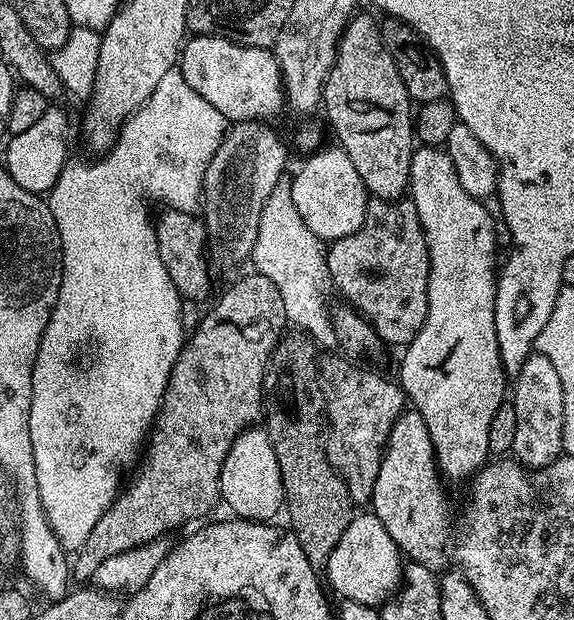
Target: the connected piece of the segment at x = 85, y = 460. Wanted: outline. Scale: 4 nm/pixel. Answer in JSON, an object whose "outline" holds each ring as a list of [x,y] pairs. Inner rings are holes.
{"outline":[[[178,67],[171,68],[161,77],[161,82],[157,82],[157,90],[153,90],[151,97],[123,123],[114,146],[106,155],[102,158],[95,158],[92,164],[86,164],[85,161],[75,160],[75,158],[68,159],[57,182],[51,187],[46,197],[49,210],[57,222],[57,234],[61,238],[63,273],[57,302],[51,311],[49,326],[45,326],[45,334],[41,334],[41,342],[35,359],[35,404],[32,409],[31,431],[35,441],[35,455],[38,456],[39,482],[43,493],[45,514],[48,520],[53,522],[55,537],[62,542],[64,549],[78,550],[85,542],[85,538],[89,538],[89,530],[97,526],[97,518],[101,518],[101,514],[105,514],[105,510],[116,499],[121,488],[119,463],[138,446],[139,439],[146,430],[148,433],[149,427],[156,421],[163,402],[163,395],[167,392],[171,371],[185,343],[185,332],[183,336],[184,301],[165,270],[165,262],[161,262],[161,254],[157,250],[153,216],[152,213],[147,213],[146,200],[156,200],[163,208],[198,213],[203,199],[205,170],[217,146],[221,146],[228,127],[229,122],[223,117],[221,110],[217,110],[217,106],[209,106],[209,102],[205,102],[205,98],[201,98],[201,94],[197,94],[189,86]]]}

